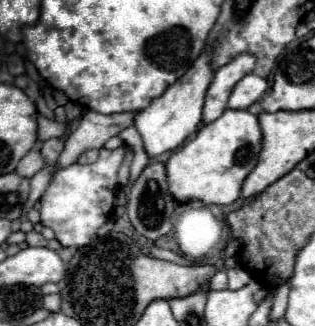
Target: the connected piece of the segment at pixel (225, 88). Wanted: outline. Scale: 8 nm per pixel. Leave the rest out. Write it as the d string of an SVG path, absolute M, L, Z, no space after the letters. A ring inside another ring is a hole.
M239 54L237 58L233 58L229 64L221 66L215 76L213 82L209 86L209 92L205 96L205 108L203 108L203 122L213 122L217 120L225 108L227 108L227 100L231 96L231 90L235 88L235 84L249 72L253 72L257 58L253 54Z

